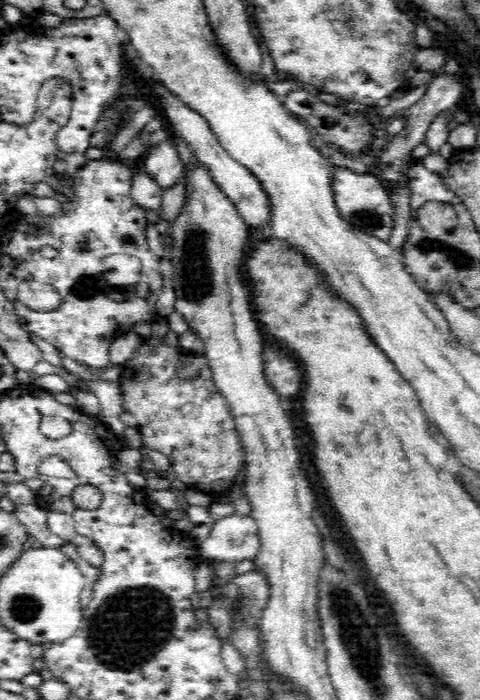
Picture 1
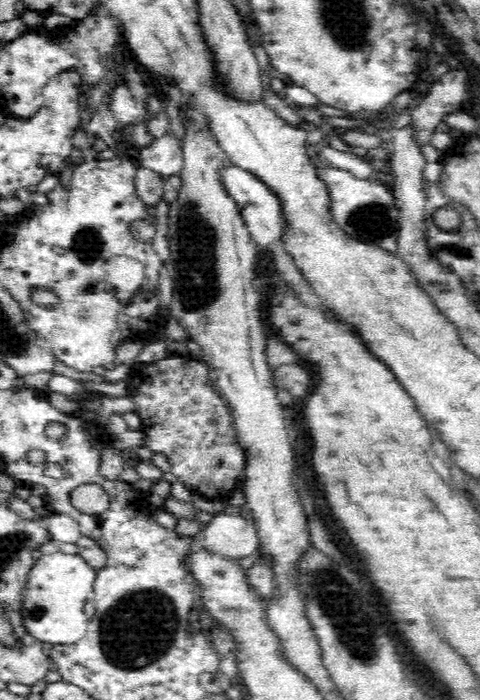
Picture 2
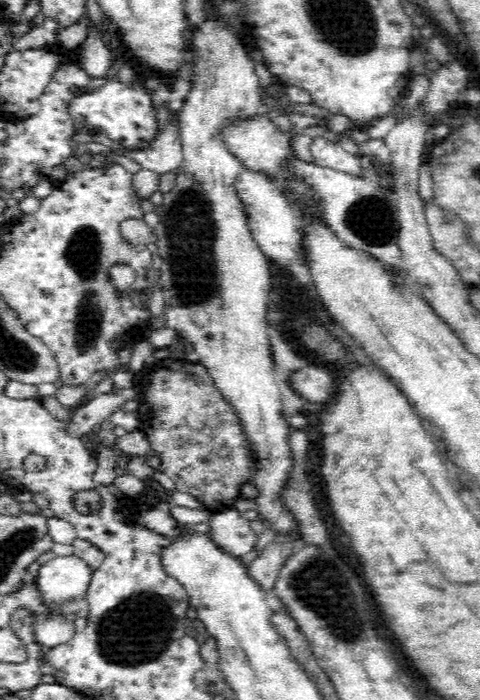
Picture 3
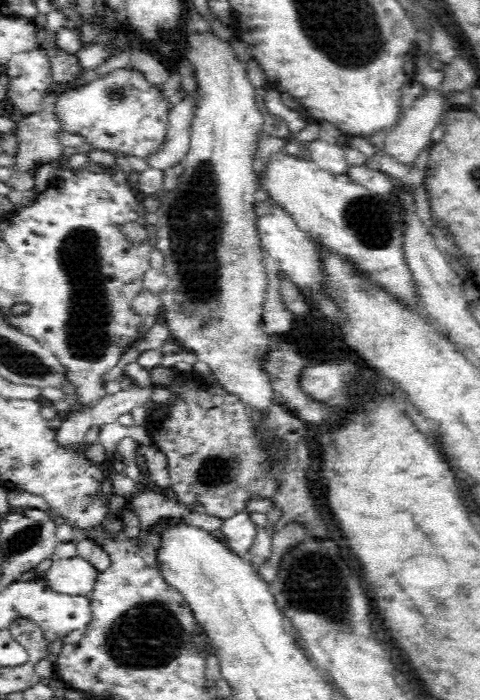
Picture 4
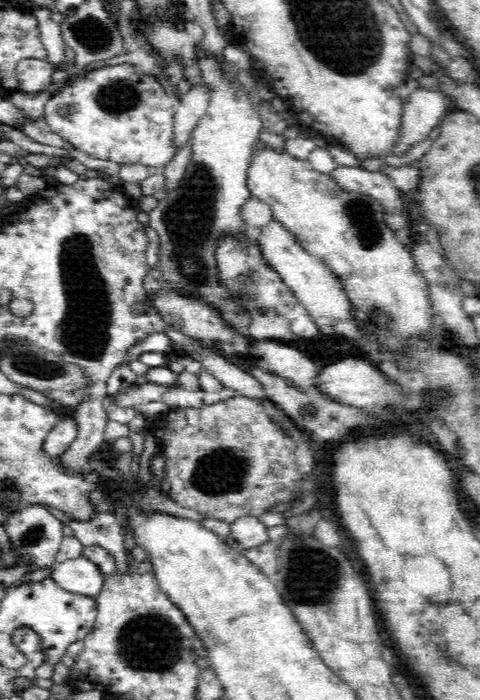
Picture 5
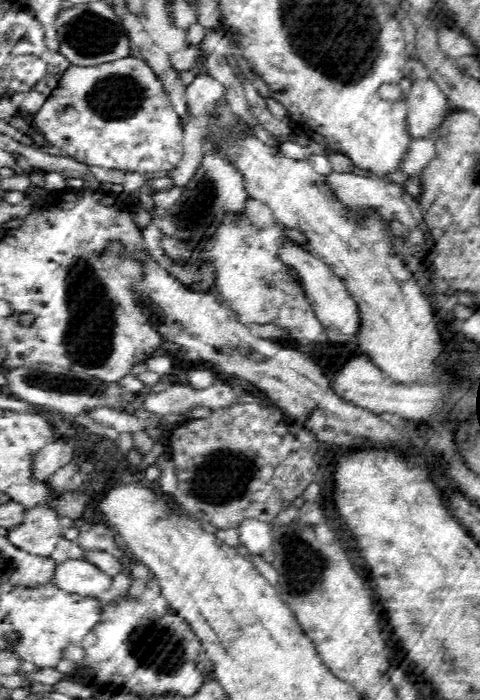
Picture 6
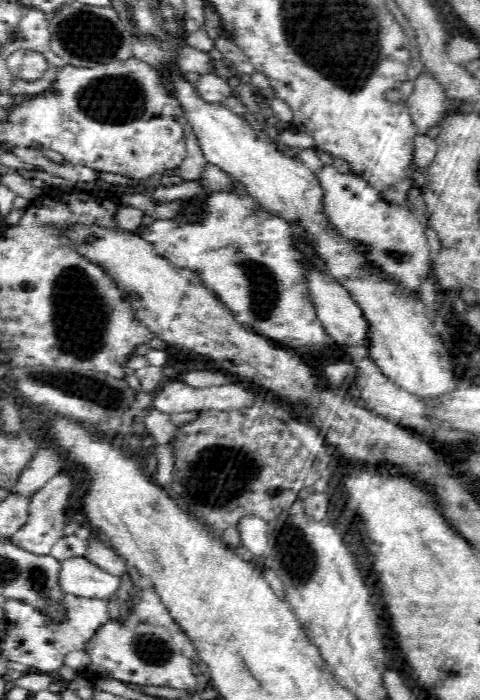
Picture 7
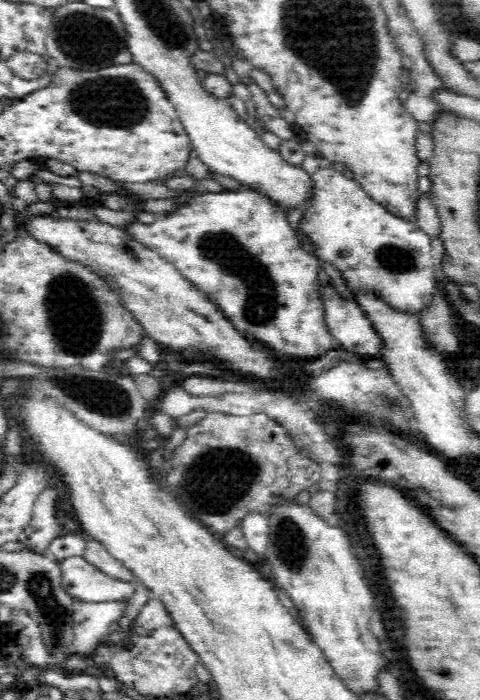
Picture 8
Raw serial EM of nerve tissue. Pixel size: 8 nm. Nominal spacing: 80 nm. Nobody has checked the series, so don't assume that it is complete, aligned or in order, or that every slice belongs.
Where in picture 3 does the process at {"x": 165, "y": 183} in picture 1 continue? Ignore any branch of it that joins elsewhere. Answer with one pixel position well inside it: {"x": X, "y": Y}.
{"x": 164, "y": 155}

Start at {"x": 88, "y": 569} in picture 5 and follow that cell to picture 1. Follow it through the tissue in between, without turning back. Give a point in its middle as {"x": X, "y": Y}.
{"x": 38, "y": 595}

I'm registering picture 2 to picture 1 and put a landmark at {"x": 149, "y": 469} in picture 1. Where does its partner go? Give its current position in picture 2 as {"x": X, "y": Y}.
{"x": 150, "y": 464}

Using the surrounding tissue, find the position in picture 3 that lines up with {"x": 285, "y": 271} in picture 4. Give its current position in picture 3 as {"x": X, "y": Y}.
{"x": 284, "y": 273}

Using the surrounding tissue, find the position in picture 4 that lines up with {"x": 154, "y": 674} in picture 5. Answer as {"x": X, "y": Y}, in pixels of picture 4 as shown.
{"x": 154, "y": 672}

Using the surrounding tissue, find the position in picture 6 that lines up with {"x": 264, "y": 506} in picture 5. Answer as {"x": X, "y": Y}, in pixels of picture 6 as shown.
{"x": 263, "y": 509}

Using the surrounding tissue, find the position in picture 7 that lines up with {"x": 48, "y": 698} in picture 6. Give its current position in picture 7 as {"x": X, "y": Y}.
{"x": 49, "y": 699}

